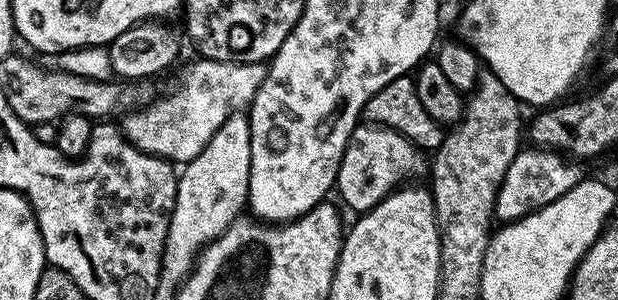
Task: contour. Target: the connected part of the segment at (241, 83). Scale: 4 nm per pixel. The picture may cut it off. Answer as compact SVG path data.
M196 59L192 69L181 75L180 86L173 93L157 101L149 100L143 107L129 112L123 118L124 136L143 153L153 153L173 163L193 161L202 147L214 139L214 131L218 131L218 127L222 127L228 117L251 106L258 87L264 81L265 72L263 64L243 65L233 61Z

